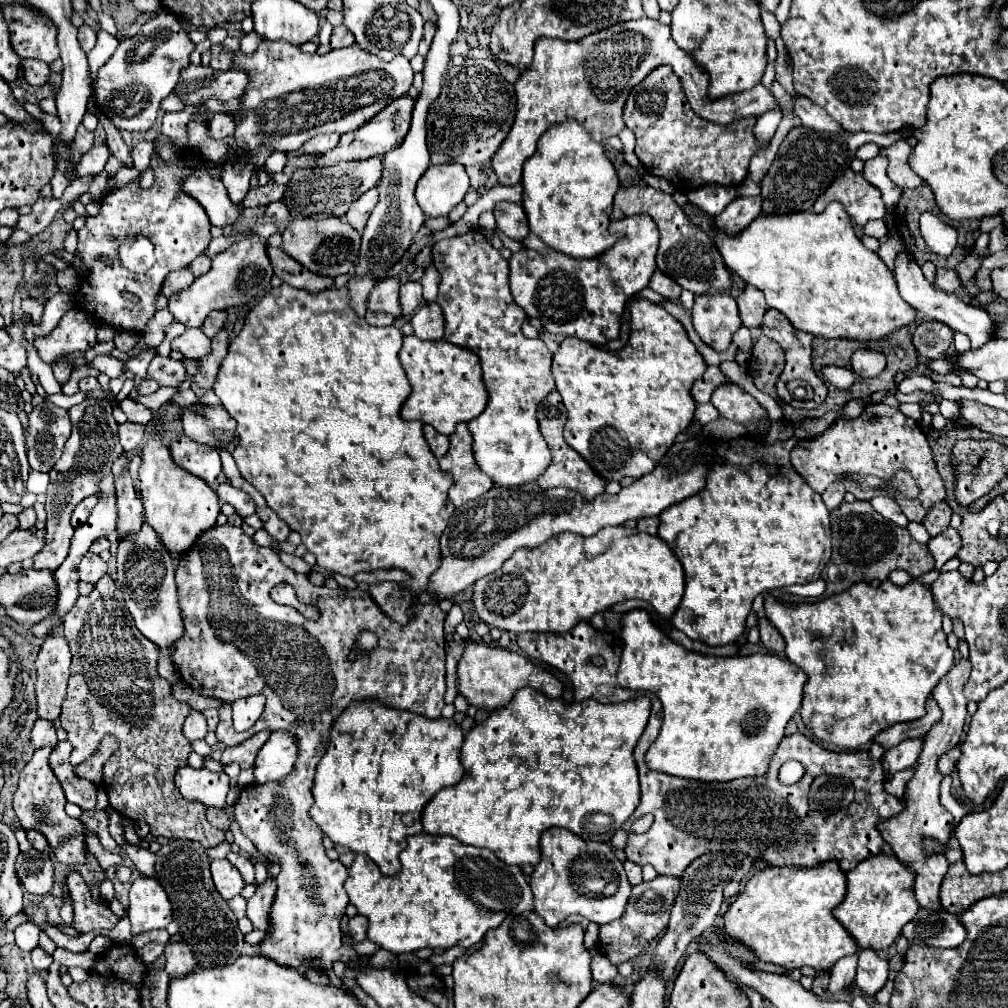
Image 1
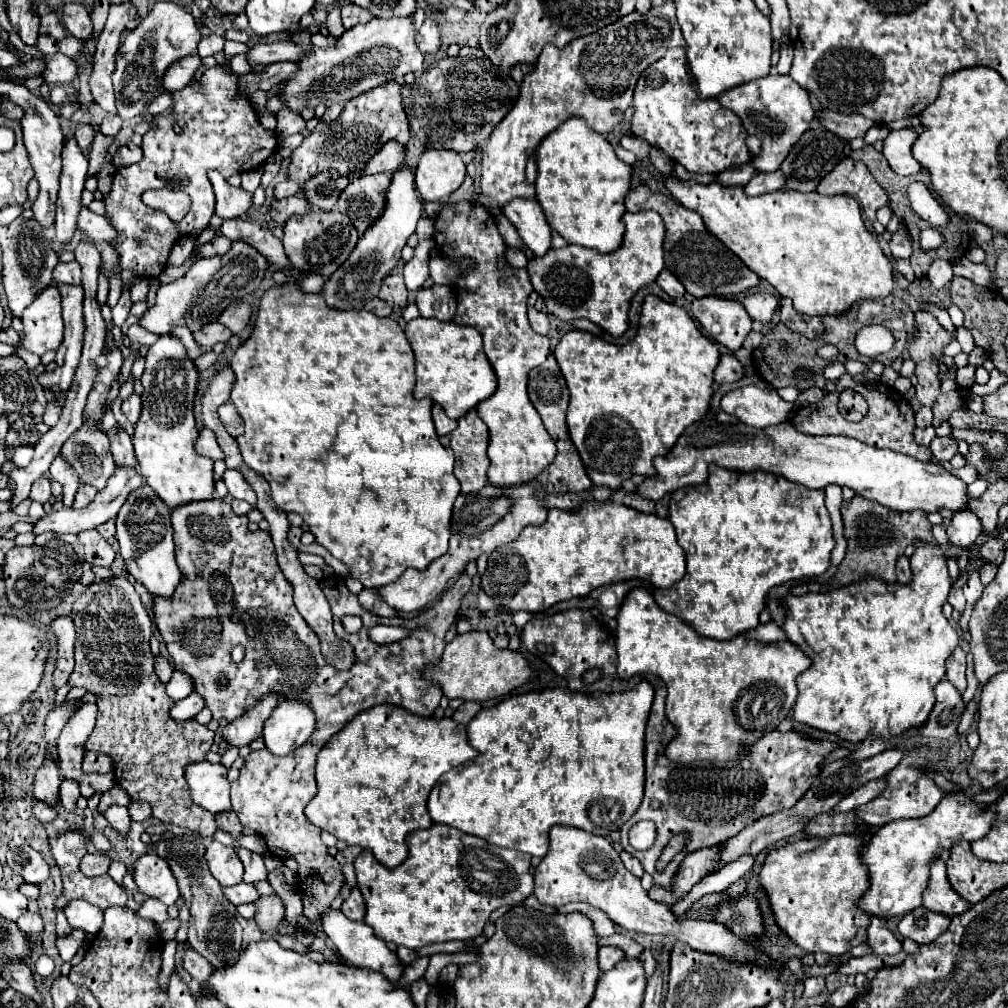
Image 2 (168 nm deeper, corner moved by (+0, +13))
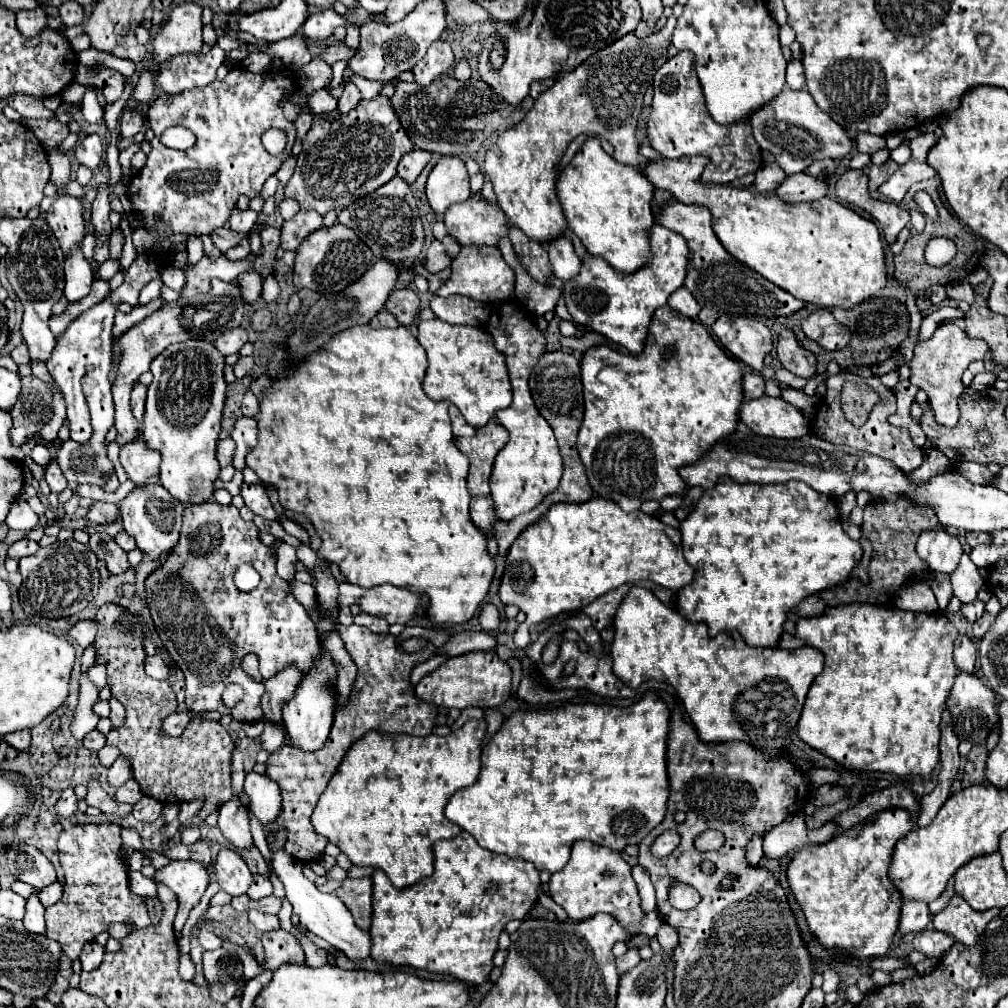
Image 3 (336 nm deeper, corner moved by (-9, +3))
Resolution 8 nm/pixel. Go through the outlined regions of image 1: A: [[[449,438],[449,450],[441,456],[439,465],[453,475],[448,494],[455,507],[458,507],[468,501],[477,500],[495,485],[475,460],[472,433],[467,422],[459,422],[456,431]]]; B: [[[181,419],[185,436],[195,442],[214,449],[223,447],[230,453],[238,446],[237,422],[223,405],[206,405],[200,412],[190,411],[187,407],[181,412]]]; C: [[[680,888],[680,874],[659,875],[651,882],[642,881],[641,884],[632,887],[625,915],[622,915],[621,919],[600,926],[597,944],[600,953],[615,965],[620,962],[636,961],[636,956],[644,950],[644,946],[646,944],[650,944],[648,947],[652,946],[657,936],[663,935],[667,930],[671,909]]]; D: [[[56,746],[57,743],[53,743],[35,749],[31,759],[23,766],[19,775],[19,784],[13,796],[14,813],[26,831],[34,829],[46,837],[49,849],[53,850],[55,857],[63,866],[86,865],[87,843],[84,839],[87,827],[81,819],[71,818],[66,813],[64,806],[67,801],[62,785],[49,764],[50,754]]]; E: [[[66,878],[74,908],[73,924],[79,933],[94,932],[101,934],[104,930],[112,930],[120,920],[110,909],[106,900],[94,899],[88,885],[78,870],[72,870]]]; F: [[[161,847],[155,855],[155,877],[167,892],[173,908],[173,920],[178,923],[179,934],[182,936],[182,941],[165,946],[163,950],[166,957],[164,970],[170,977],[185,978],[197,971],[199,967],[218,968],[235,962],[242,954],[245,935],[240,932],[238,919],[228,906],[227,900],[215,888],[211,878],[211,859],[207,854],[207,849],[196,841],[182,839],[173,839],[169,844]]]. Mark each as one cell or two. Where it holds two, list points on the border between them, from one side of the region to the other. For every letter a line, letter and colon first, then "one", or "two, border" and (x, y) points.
A: one
B: one
C: one
D: one
E: one
F: two, border (183, 940), (192, 953), (199, 966)

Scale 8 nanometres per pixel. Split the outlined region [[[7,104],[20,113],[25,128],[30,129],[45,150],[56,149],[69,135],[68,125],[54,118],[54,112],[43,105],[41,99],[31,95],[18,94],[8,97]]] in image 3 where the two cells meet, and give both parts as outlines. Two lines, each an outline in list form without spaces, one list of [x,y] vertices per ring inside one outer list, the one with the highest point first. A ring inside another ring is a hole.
[[[18,94],[8,97],[7,104],[20,113],[22,119],[54,118],[54,112],[43,105],[41,99],[31,95]]]
[[[59,118],[22,119],[20,122],[38,137],[45,150],[58,148],[70,133],[68,125]]]

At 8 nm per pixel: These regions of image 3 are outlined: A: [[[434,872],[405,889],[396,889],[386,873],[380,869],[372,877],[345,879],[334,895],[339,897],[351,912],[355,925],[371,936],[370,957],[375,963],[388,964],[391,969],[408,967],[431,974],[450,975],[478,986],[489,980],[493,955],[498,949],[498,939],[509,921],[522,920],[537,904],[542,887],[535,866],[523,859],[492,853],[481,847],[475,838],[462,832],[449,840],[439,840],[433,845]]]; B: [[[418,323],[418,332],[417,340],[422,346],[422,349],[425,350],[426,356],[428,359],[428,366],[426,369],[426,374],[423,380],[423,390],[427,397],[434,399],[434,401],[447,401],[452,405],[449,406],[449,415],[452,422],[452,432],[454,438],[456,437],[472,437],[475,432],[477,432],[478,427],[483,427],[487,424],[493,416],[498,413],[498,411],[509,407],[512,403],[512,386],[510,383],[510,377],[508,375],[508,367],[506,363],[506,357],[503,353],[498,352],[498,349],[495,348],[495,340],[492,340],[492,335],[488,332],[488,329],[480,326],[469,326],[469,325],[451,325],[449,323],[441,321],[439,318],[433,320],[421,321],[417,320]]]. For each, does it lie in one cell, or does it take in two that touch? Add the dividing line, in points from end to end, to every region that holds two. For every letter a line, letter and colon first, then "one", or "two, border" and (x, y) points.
A: two, border (372, 877), (371, 904), (369, 931)
B: two, border (452, 404), (462, 416), (476, 428)

